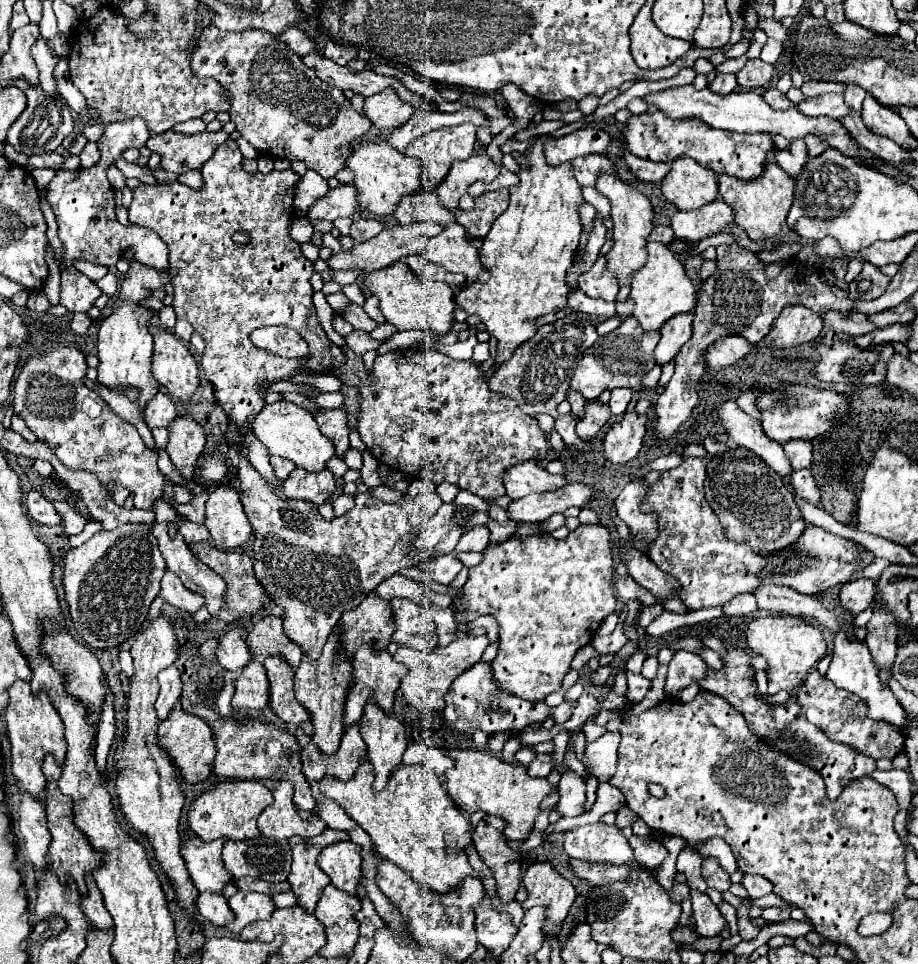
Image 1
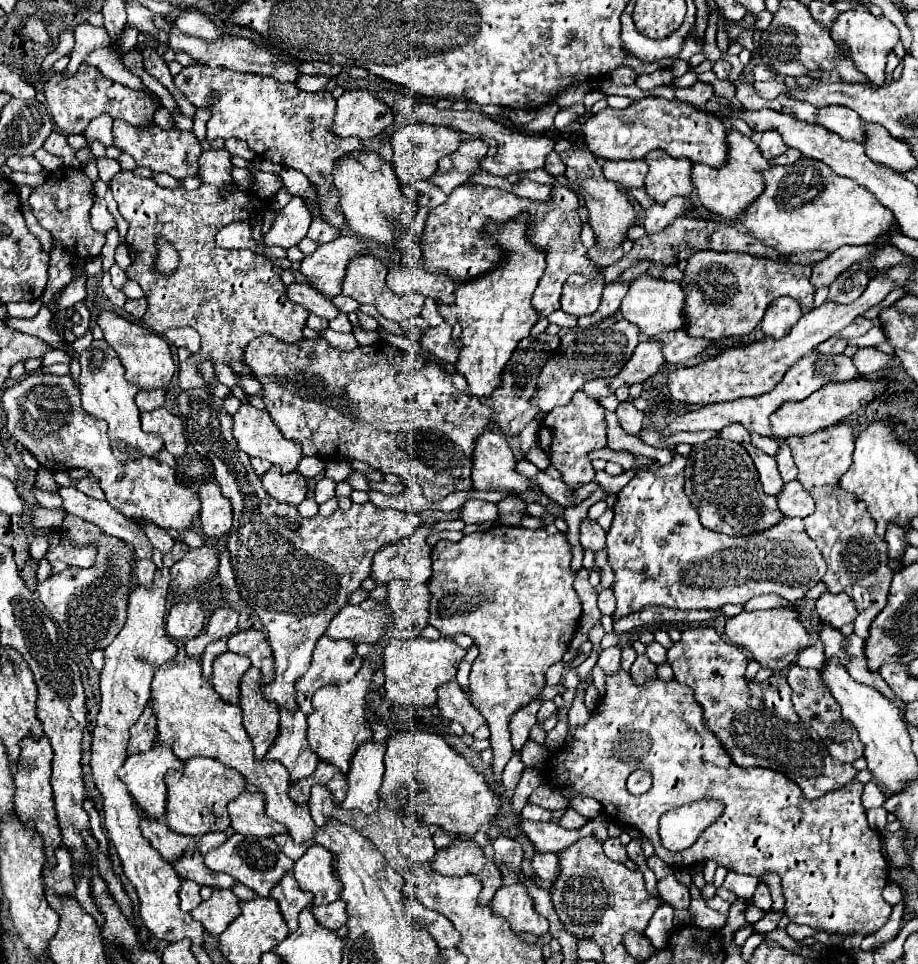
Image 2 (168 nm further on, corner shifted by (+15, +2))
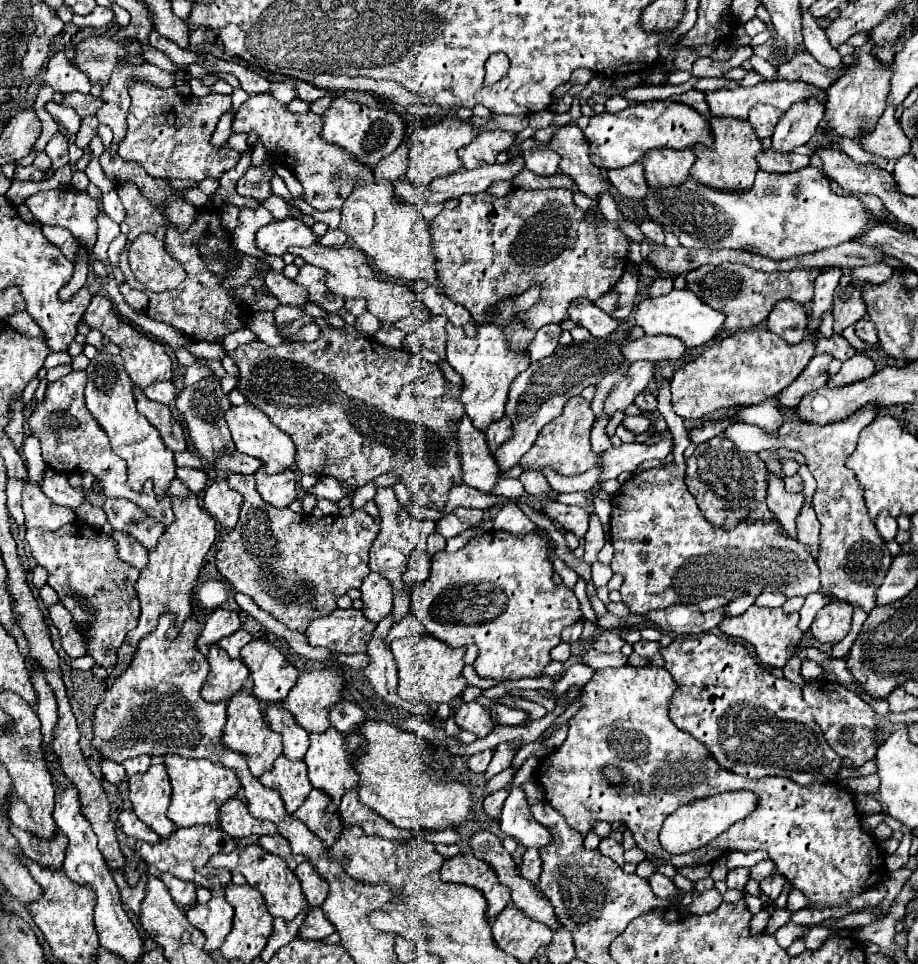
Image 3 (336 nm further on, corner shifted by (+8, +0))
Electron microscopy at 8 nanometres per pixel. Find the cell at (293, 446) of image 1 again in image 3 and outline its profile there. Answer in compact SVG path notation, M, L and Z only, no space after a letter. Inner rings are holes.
M246 402L242 406L234 406L230 412L226 412L224 418L226 418L228 426L230 426L232 440L234 440L236 448L238 448L238 452L262 460L268 474L276 474L280 470L290 470L294 466L296 446L294 446L292 438L288 434L284 434L278 426L274 426L270 422L270 418L264 416L260 410L256 410L254 406L248 406L248 402Z

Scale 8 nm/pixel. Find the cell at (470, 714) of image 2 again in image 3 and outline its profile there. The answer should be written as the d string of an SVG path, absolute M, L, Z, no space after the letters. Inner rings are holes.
M460 702L454 720L462 730L470 730L478 738L488 736L492 732L492 728L494 728L488 712L476 702Z

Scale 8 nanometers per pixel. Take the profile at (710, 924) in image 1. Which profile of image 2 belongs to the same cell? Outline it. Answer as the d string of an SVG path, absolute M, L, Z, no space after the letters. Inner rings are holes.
M667 876L667 878L659 880L657 882L657 892L673 908L677 908L677 910L679 908L689 908L689 900L691 900L689 890L681 882L677 882L675 876Z

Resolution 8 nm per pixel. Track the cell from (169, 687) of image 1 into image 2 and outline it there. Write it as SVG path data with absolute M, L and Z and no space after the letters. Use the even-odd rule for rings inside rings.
M149 706L143 710L141 718L129 728L129 742L127 742L127 756L147 752L153 748L153 712L149 712Z

